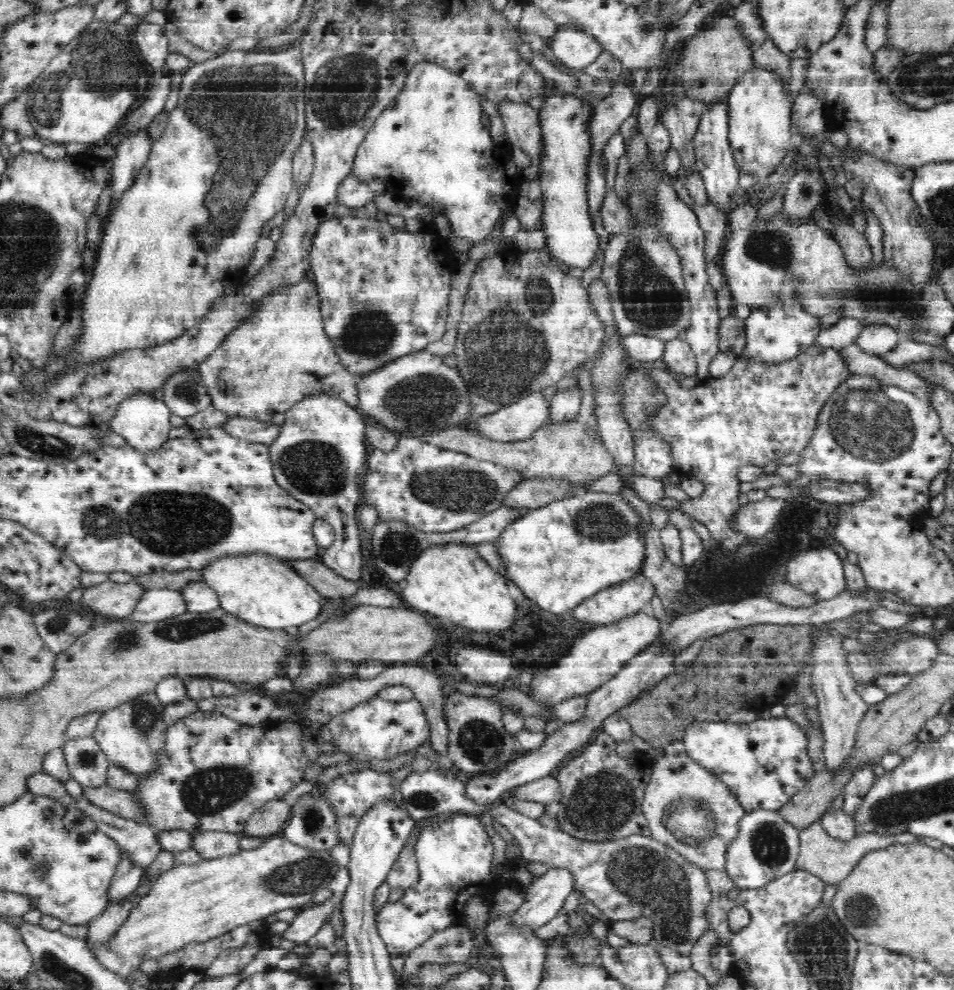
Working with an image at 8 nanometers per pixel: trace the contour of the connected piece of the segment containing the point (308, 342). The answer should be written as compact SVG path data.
M306 279L282 285L262 297L258 304L254 304L244 322L228 333L222 344L219 344L219 347L198 366L213 407L224 411L230 417L252 418L281 426L286 421L286 412L294 404L318 393L330 393L351 404L352 407L358 406L359 379L343 370L343 366L339 364L333 344L326 336L320 312L321 298L317 285Z

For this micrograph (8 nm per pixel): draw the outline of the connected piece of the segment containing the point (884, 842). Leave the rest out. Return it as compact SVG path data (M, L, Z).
M820 819L812 822L811 825L799 831L800 850L799 857L796 859L796 868L805 869L806 872L813 873L814 876L822 879L826 885L837 884L852 872L852 869L859 863L860 858L866 853L892 846L899 841L900 843L924 843L917 836L904 833L896 836L878 836L878 834L856 834L852 840L838 840L824 830Z

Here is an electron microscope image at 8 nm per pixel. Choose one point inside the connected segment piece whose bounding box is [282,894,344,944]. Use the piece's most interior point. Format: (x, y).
(306, 924)

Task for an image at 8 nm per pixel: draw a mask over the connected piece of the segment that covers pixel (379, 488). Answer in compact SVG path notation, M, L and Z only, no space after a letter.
M399 436L396 448L390 452L374 449L368 457L361 500L376 508L382 524L403 522L423 534L452 534L500 509L510 490L524 480L520 469L476 460L426 443L418 436Z

